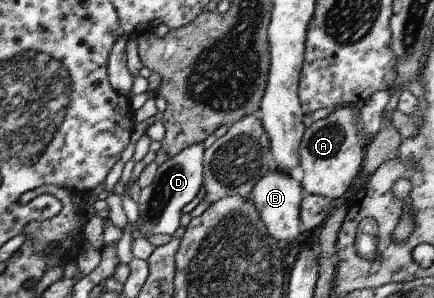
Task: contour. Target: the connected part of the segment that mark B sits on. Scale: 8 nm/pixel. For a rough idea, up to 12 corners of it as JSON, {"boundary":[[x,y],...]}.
{"boundary":[[275,168],[250,198],[267,233],[287,248],[306,234],[300,182]]}

